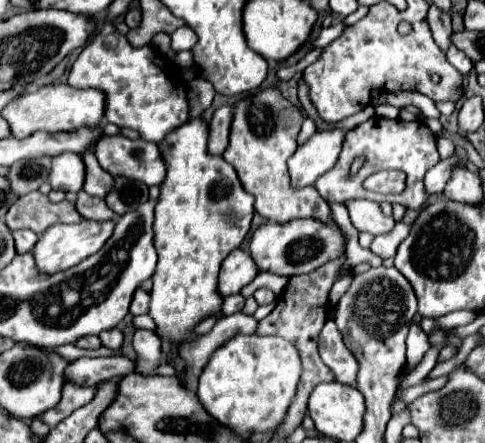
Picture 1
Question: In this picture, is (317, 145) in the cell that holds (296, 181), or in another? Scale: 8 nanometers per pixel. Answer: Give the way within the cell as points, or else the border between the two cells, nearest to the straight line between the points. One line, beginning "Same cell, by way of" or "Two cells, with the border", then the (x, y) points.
Same cell, by way of (297, 161)

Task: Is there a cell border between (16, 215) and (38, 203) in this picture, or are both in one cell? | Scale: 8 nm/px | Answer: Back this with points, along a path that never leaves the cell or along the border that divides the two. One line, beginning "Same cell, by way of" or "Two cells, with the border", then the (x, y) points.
Same cell, by way of (27, 209)

